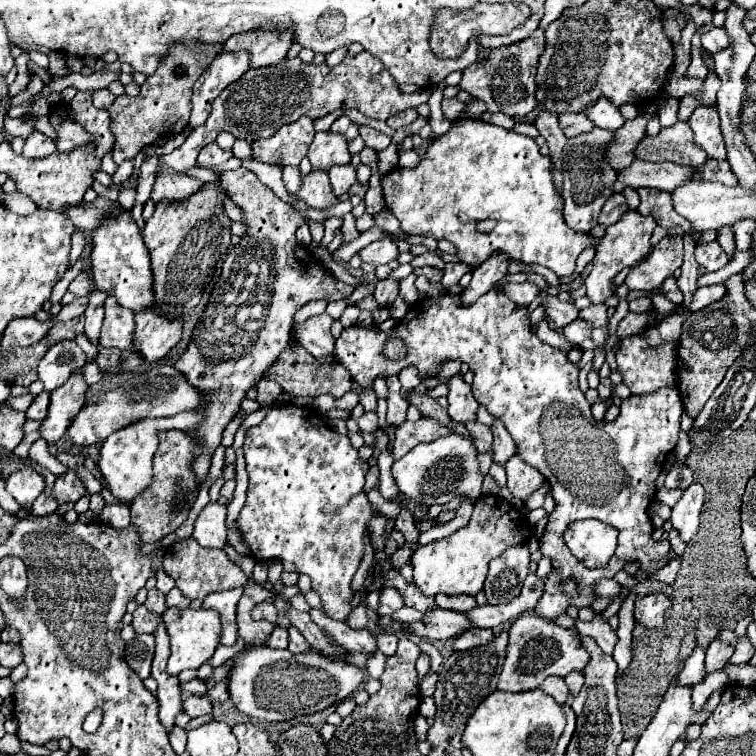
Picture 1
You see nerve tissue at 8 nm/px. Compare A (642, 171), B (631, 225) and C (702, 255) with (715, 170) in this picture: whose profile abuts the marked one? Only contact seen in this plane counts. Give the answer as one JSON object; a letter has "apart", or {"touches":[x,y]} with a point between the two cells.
{"A":{"touches":[701,172]},"B":"apart","C":"apart"}

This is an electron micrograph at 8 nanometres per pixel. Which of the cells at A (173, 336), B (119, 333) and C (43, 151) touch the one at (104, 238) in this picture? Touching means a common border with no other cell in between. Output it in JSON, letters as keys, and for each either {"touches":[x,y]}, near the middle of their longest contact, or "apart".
{"A":{"touches":[145,310]},"B":{"touches":[121,305]},"C":"apart"}

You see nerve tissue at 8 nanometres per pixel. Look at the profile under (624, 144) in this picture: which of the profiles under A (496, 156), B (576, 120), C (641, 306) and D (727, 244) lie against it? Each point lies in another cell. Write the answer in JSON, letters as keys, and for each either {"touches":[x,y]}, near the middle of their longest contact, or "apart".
{"A":"apart","B":"apart","C":"apart","D":"apart"}

